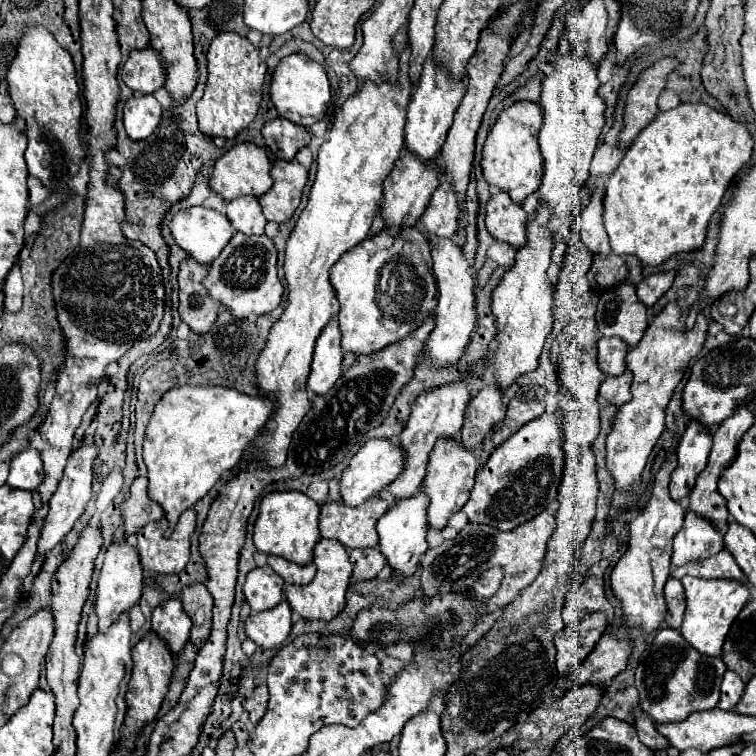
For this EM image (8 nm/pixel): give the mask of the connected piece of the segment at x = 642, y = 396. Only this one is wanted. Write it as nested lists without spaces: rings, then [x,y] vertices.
[[[668,303],[652,323],[646,327],[642,339],[626,355],[626,365],[634,373],[632,399],[622,405],[614,417],[614,427],[606,439],[606,465],[616,481],[616,489],[630,489],[640,479],[648,455],[664,431],[664,409],[672,397],[672,391],[682,381],[688,363],[702,351],[708,319],[698,315],[692,329],[684,327],[684,313],[676,303]]]

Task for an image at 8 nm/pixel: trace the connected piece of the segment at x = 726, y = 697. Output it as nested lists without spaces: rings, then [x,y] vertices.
[[[726,671],[724,679],[722,679],[722,699],[718,703],[720,709],[730,711],[734,709],[734,705],[740,701],[742,693],[744,693],[744,681],[734,673],[734,671]]]

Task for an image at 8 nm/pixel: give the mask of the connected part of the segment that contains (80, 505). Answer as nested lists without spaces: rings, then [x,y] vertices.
[[[82,439],[82,443],[72,451],[72,455],[68,457],[68,463],[66,463],[66,469],[64,469],[64,477],[58,485],[58,489],[54,491],[52,499],[50,499],[50,511],[44,519],[44,527],[42,527],[42,533],[40,533],[40,541],[38,541],[38,555],[46,555],[56,543],[60,543],[68,533],[70,529],[74,527],[76,519],[80,519],[80,515],[84,513],[88,501],[92,499],[92,465],[94,465],[94,459],[98,457],[98,445],[94,441],[86,441]]]

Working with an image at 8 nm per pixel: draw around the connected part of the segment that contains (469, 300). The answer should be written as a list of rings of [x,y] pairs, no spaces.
[[[434,239],[432,247],[432,259],[434,259],[434,275],[438,281],[438,305],[436,305],[436,327],[430,333],[426,341],[424,355],[432,359],[434,365],[446,367],[448,363],[456,363],[472,333],[476,331],[476,293],[474,293],[474,275],[472,267],[462,251],[462,247],[454,239]]]

